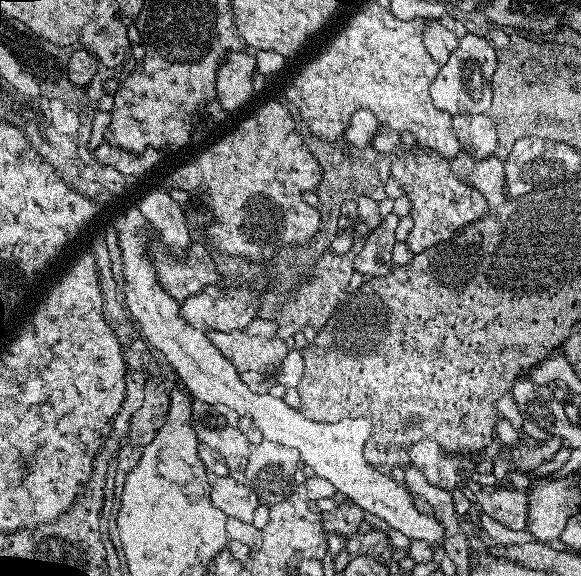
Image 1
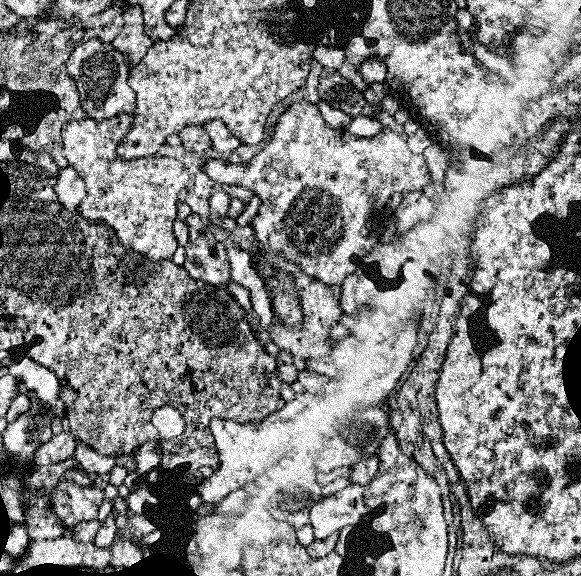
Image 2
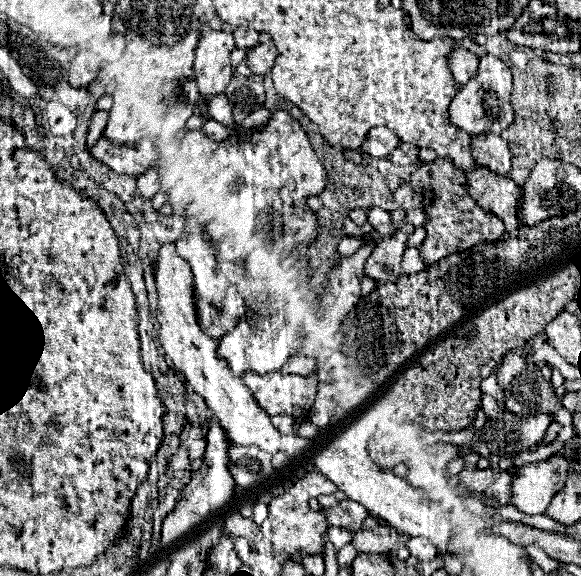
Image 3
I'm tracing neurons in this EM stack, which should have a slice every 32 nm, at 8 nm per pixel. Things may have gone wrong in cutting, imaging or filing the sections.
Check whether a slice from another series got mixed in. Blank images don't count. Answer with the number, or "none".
none

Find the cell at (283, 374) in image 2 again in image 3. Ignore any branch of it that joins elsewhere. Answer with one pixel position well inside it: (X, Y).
(324, 409)

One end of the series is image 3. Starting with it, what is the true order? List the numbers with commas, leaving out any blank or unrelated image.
3, 1, 2

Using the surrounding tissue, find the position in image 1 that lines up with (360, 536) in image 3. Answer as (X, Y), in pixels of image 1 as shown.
(358, 536)

